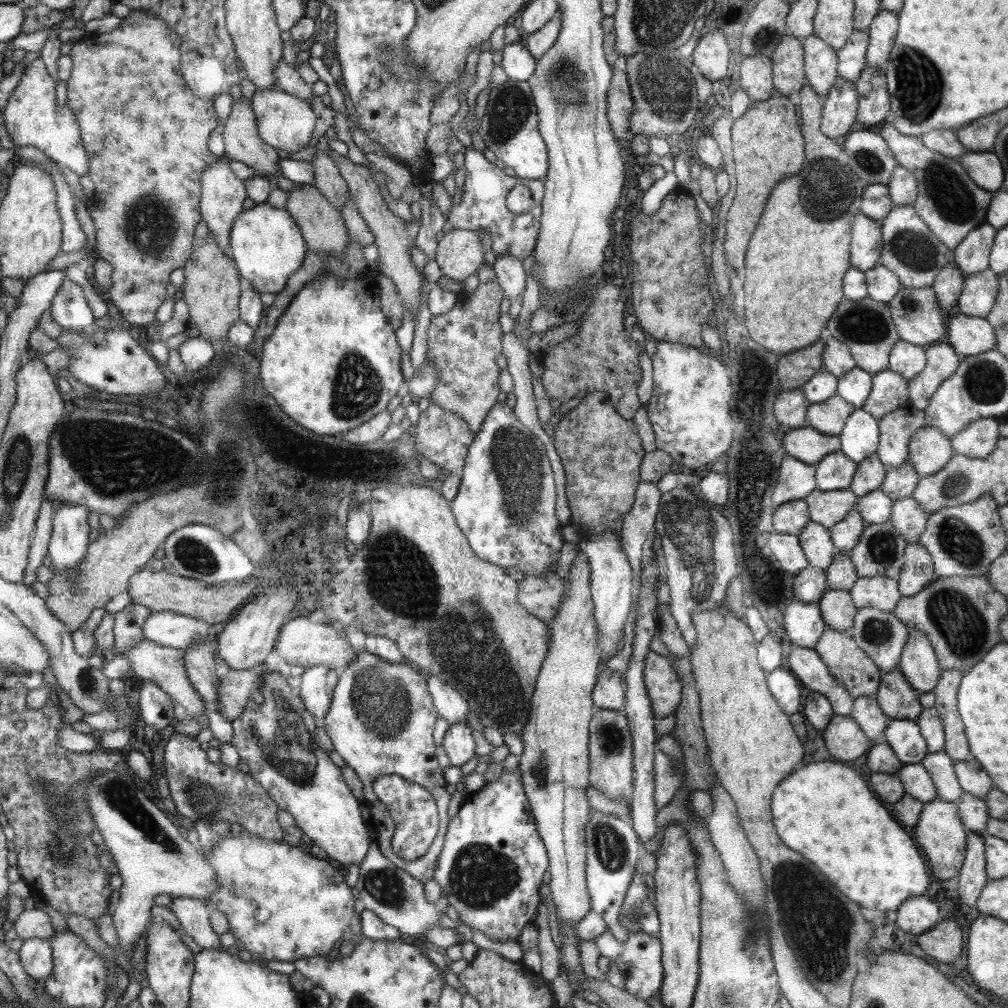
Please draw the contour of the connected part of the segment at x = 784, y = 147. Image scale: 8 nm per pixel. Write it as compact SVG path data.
M773 92L772 98L765 101L757 101L756 106L750 108L739 119L733 122L731 139L734 142L734 160L736 160L736 174L738 174L738 188L736 196L726 216L726 235L724 241L724 254L728 268L734 268L738 274L744 272L744 256L750 244L750 238L756 230L756 224L764 212L766 200L772 192L772 188L784 180L786 176L800 174L804 166L804 138L798 128L796 120L796 108L794 104L781 92Z

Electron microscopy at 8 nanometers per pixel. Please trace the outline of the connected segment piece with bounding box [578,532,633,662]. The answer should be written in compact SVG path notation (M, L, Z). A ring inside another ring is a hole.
M605 532L590 536L586 541L578 544L580 551L588 556L591 566L591 599L594 603L594 618L598 627L598 650L604 660L615 656L619 642L623 640L624 624L628 612L632 608L632 566L627 559L627 553L622 549L622 537L619 533Z

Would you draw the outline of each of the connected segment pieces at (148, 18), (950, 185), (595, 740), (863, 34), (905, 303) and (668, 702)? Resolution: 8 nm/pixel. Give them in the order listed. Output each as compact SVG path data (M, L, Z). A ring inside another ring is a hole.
M132 10L130 14L109 33L86 38L94 45L85 47L79 40L76 48L72 51L74 57L73 78L67 82L68 104L77 114L82 131L82 142L87 145L88 154L91 156L91 171L89 176L96 184L94 198L97 208L93 209L92 216L96 219L97 244L99 258L107 260L114 265L113 287L109 292L109 298L117 306L125 320L129 324L138 325L146 332L150 329L150 322L156 318L158 306L166 300L166 284L170 282L170 274L176 268L183 268L192 257L194 251L194 228L200 222L200 174L203 174L212 163L218 160L218 156L208 150L208 138L216 128L218 113L215 111L214 101L201 99L192 92L183 77L182 70L182 42L181 36L166 21L157 17L155 11L149 13L141 10Z
M886 124L879 133L891 147L898 166L915 173L919 183L919 194L913 207L927 223L928 228L949 249L954 250L967 238L969 232L987 221L987 213L994 198L993 193L980 188L957 159L934 152L917 136L904 136L895 125Z
M594 711L590 724L590 786L598 788L612 800L629 801L628 792L632 790L632 736L628 720L618 711Z
M855 30L844 48L839 50L840 78L856 83L867 67L866 54L870 46L870 32Z
M906 288L889 302L900 340L914 345L931 346L946 336L946 322L936 304L935 289Z
M654 651L645 654L643 681L654 711L655 719L664 719L679 707L683 685L668 659Z

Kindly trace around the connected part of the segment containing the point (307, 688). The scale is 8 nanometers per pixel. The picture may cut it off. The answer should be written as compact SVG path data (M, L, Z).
M317 664L307 668L301 675L301 699L316 720L324 720L330 712L330 701L338 684L340 671L340 668Z

